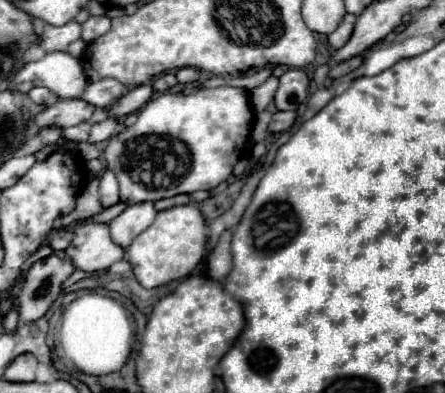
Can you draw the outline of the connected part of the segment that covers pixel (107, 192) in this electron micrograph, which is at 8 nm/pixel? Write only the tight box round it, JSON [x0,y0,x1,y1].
[101,172,119,208]

